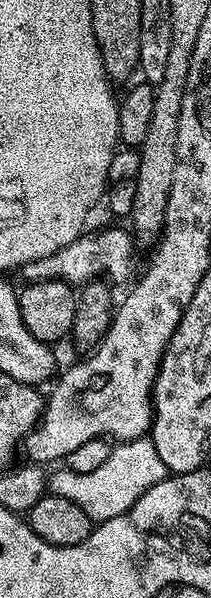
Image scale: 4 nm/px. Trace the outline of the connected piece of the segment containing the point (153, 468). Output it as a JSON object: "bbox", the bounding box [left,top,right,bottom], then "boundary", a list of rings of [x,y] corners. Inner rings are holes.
{"bbox":[47,438,167,524],"boundary":[[[152,438],[126,439],[114,446],[111,457],[106,463],[91,473],[75,473],[68,469],[60,469],[47,479],[47,487],[52,494],[67,497],[67,501],[75,501],[83,513],[93,520],[94,524],[107,521],[111,517],[119,517],[151,489],[151,485],[159,485],[159,481],[167,478],[167,472],[159,453],[155,450]]]}

